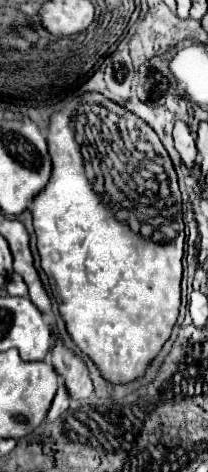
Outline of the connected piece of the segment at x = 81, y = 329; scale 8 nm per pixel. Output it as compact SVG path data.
M79 102L67 104L49 122L49 154L53 160L53 174L45 190L33 200L33 226L37 234L37 250L41 256L41 266L49 278L49 284L55 286L61 304L59 312L65 322L65 328L81 350L87 354L93 364L99 368L101 376L111 384L127 384L145 376L149 364L161 352L163 344L171 338L171 332L177 324L179 306L181 306L181 281L183 275L183 236L181 228L177 236L167 244L157 244L145 240L121 224L113 212L101 202L97 192L93 192L81 156L77 140L73 136L71 116Z

